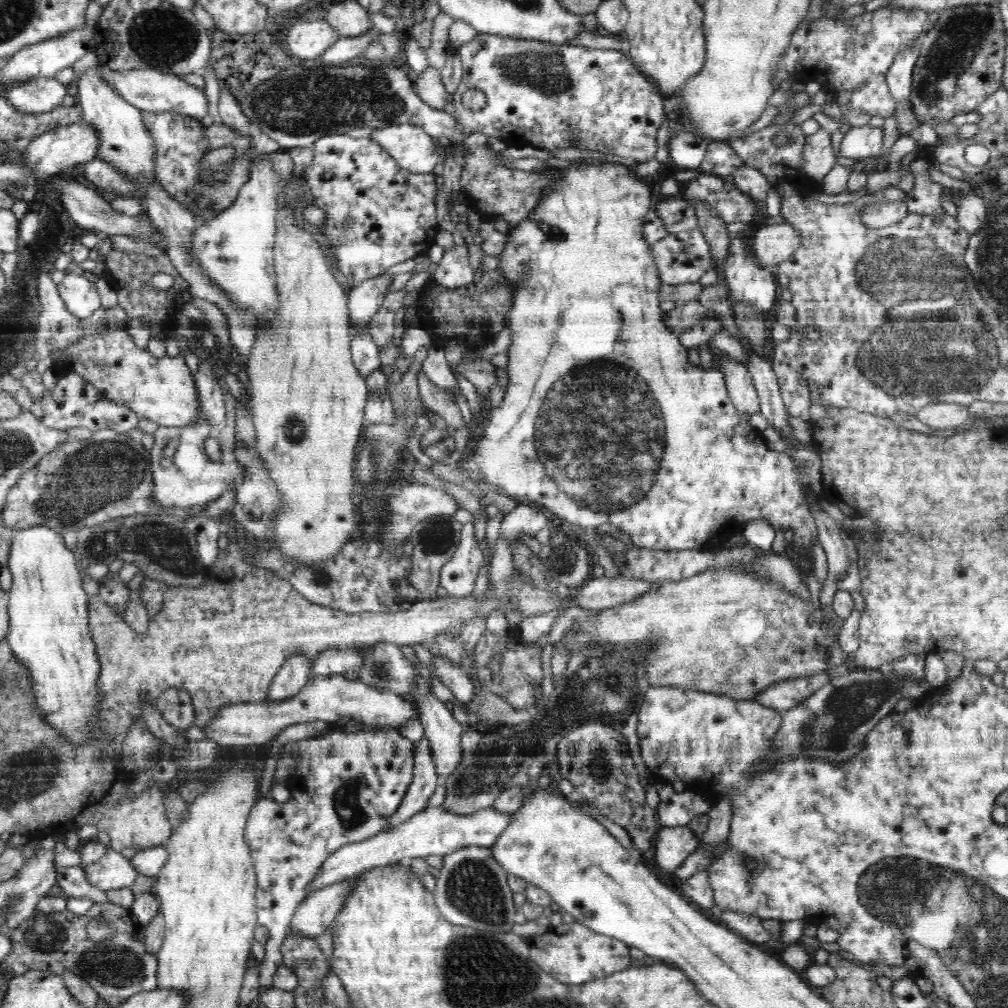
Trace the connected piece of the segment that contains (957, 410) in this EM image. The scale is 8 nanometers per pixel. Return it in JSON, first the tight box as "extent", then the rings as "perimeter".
{"extent":[916,402,972,431],"perimeter":[[[948,402],[931,403],[929,406],[924,406],[917,410],[916,416],[923,426],[929,426],[936,431],[958,429],[972,419],[968,407]]]}

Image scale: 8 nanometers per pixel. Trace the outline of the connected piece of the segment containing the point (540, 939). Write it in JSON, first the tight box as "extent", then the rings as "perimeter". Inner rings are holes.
{"extent":[529,923,633,985],"perimeter":[[[562,923],[552,927],[549,933],[537,935],[530,939],[529,957],[544,972],[565,985],[582,985],[588,981],[598,981],[599,978],[627,969],[633,965],[630,958],[630,946],[615,937],[605,937],[592,931],[587,926],[574,923]]]}

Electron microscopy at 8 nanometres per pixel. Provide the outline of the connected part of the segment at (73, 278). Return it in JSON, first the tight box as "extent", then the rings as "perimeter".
{"extent":[58,273,102,319],"perimeter":[[[68,273],[58,284],[58,292],[68,310],[79,319],[88,318],[102,307],[96,283],[83,275]]]}

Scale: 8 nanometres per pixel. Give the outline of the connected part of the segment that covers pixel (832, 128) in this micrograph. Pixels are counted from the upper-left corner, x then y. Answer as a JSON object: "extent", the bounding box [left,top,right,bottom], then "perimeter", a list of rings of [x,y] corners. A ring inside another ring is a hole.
{"extent":[802,113,840,181],"perimeter":[[[815,113],[814,120],[820,128],[810,136],[805,136],[804,152],[802,152],[802,171],[812,181],[820,181],[836,164],[836,155],[832,148],[832,134],[839,132],[840,122],[822,113]]]}

